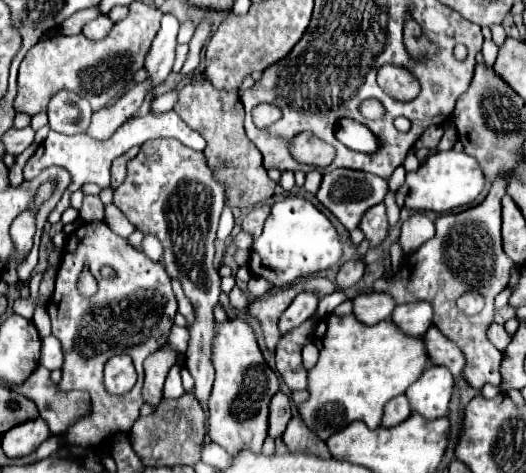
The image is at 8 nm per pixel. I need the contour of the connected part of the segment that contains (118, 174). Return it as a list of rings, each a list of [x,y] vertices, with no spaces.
[[[133,148],[133,150],[129,150],[129,152],[123,154],[123,156],[119,156],[119,158],[113,162],[113,168],[111,168],[111,188],[113,188],[113,190],[115,190],[117,186],[121,186],[123,178],[127,176],[127,164],[129,164],[129,160],[133,160],[133,158],[137,156],[137,152],[139,152],[139,148]]]

